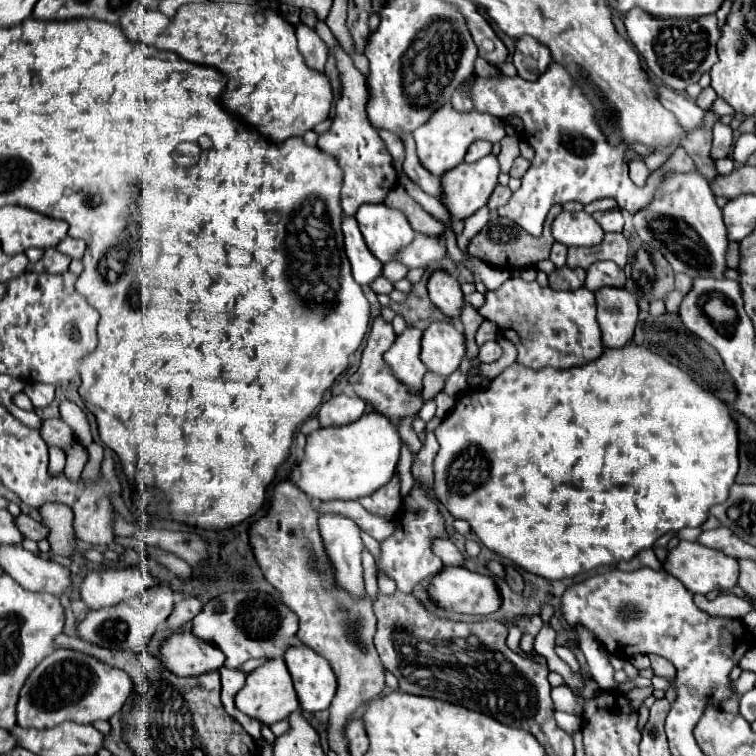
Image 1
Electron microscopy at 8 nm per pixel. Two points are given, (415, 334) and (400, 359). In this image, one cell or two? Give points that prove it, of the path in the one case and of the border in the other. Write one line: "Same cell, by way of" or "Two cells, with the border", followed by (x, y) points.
Same cell, by way of (397, 357)

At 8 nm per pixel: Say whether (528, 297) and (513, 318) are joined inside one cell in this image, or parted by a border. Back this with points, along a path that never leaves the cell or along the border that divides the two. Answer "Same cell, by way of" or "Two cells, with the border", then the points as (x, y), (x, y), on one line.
Same cell, by way of (522, 309)

